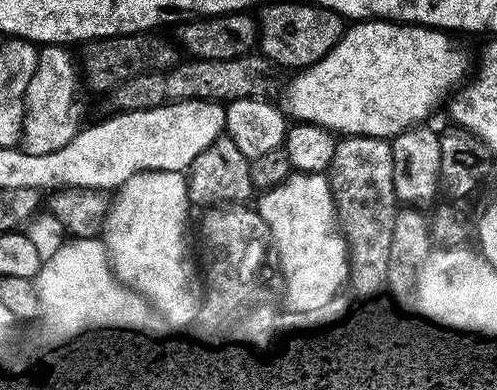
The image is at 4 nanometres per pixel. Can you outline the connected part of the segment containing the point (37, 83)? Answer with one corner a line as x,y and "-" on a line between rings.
52,45
43,48
38,55
36,75
32,75
32,87
28,87
26,96
26,131
24,134
25,152
32,155
52,155
54,151
60,151
76,139
76,135
83,128
82,109
78,106
78,85
80,89
80,69
76,64
69,48

